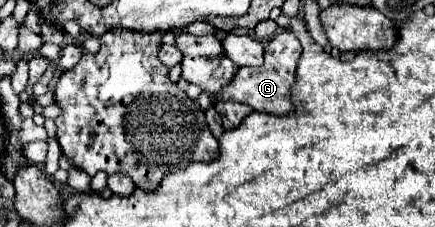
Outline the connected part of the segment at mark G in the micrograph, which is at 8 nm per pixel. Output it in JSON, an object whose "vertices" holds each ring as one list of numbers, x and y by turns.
{"vertices":[[285,30,281,34,277,32,265,44,265,62,255,68,249,68,249,66,239,68,235,72,235,76,231,78,231,82,227,82,215,94,215,102,223,102,223,100,243,102,257,112,275,114,275,116,285,116,285,114,295,112,295,104,291,100,291,88,295,84,295,70,297,70,297,62,301,58,301,52,303,52,303,48,301,48,299,40,293,36,293,32,289,32,289,30]]}

